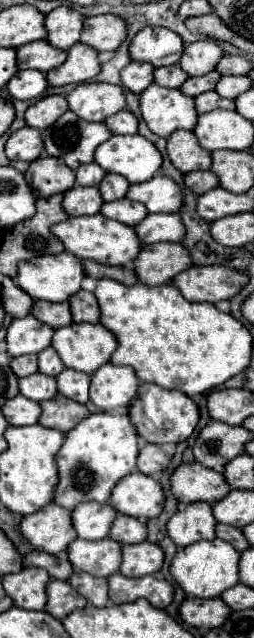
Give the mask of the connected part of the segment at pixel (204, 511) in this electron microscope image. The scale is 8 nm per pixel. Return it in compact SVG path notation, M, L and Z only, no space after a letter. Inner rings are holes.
M197 502L175 512L167 522L167 532L179 548L185 548L197 540L215 538L215 524L217 520L213 516L211 504Z

